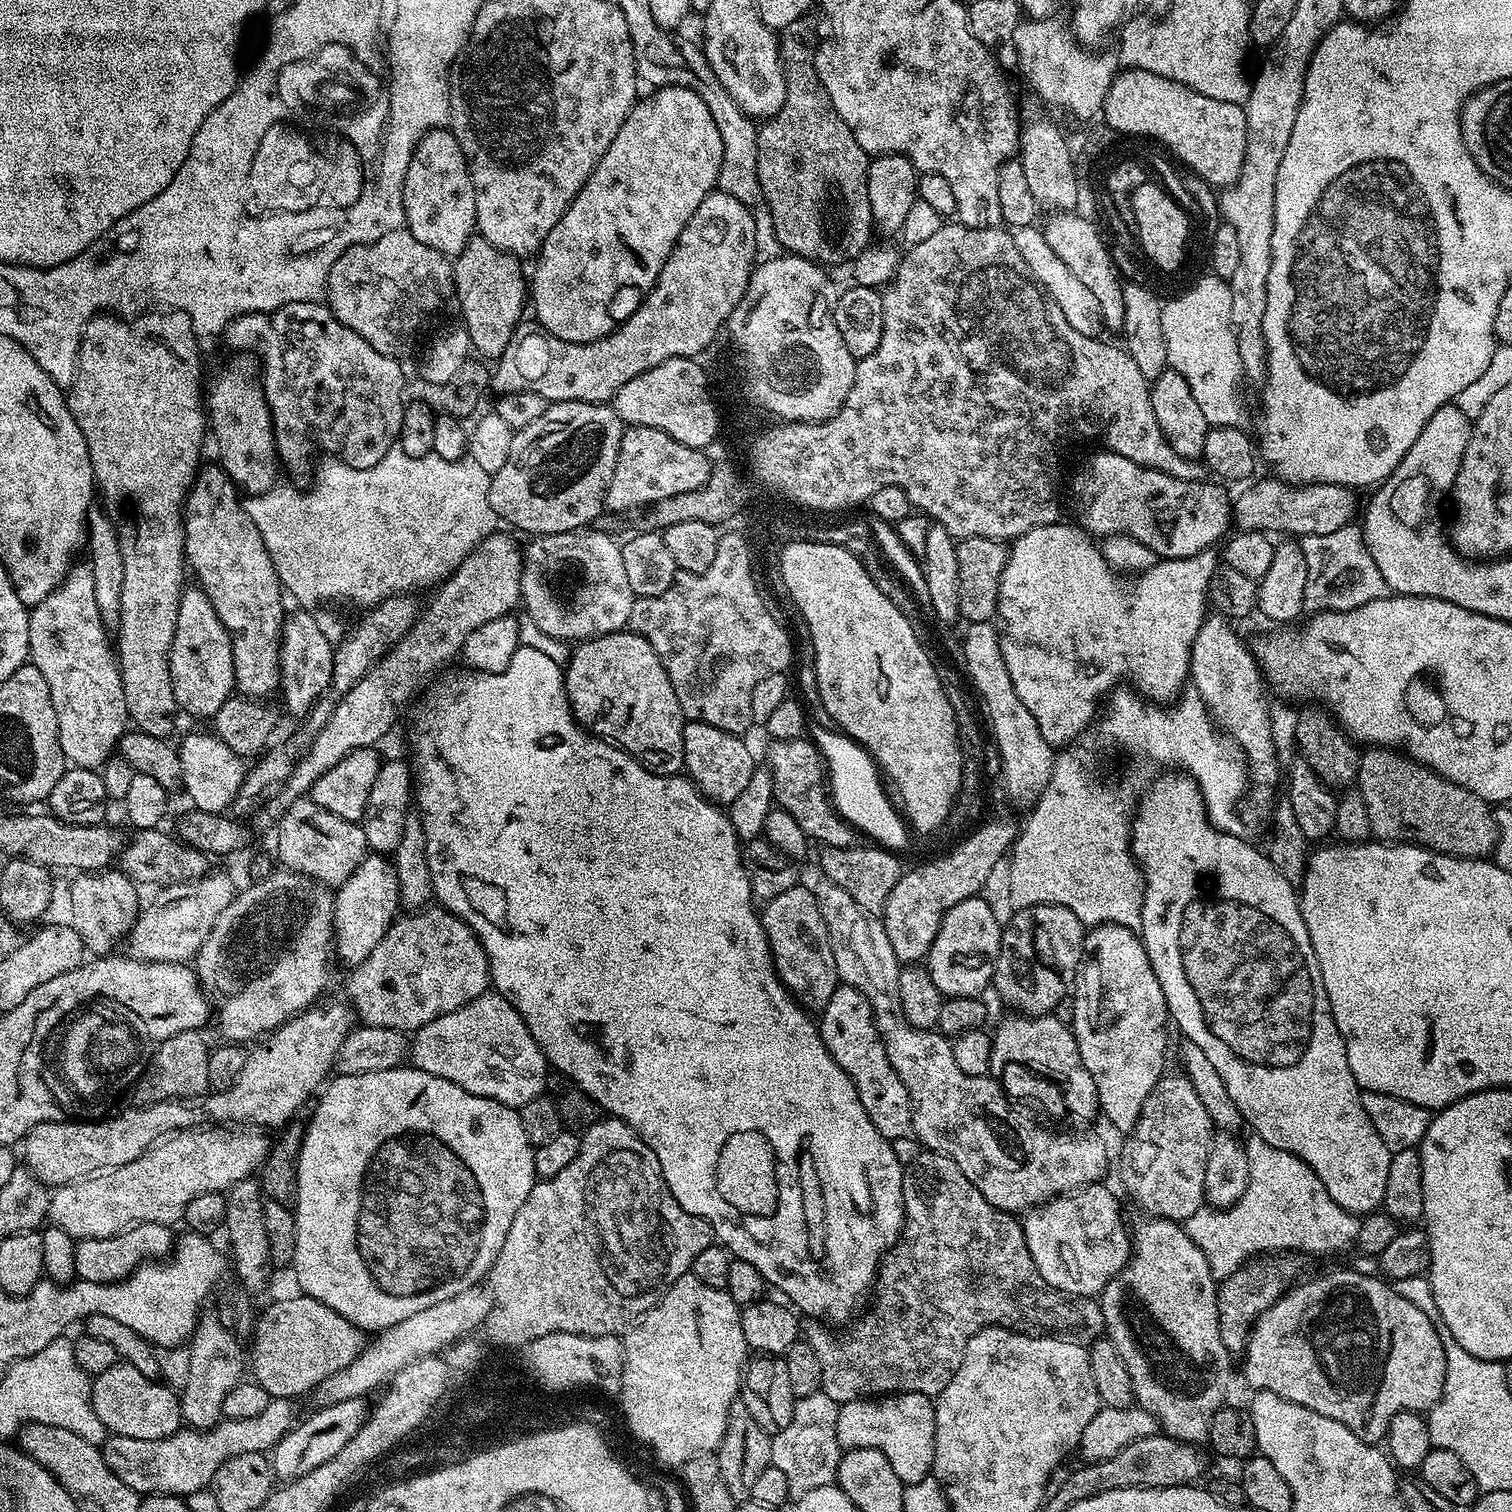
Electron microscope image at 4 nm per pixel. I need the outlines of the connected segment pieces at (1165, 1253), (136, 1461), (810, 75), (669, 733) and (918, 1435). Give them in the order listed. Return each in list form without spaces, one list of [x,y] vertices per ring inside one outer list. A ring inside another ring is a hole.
[[[1148,1216],[1143,1219],[1136,1225],[1131,1225],[1130,1228],[1132,1255],[1128,1257],[1122,1270],[1118,1270],[1118,1274],[1114,1274],[1114,1278],[1110,1278],[1110,1282],[1106,1282],[1106,1286],[1100,1291],[1098,1303],[1104,1315],[1104,1332],[1107,1339],[1111,1340],[1112,1345],[1118,1350],[1122,1362],[1126,1362],[1126,1371],[1130,1373],[1135,1403],[1139,1407],[1145,1408],[1153,1416],[1163,1435],[1181,1440],[1184,1444],[1200,1446],[1207,1441],[1210,1418],[1214,1418],[1214,1414],[1219,1408],[1225,1407],[1227,1400],[1224,1399],[1228,1396],[1228,1383],[1232,1380],[1234,1356],[1222,1344],[1222,1336],[1219,1334],[1218,1298],[1216,1297],[1218,1282],[1210,1270],[1210,1262],[1206,1262],[1206,1254],[1202,1254],[1202,1250],[1198,1250],[1198,1246],[1194,1246],[1194,1242],[1190,1242],[1190,1234],[1186,1234],[1184,1227],[1177,1221],[1163,1220],[1160,1216]]]
[[[272,1398],[258,1418],[221,1419],[214,1428],[181,1430],[161,1440],[109,1435],[102,1445],[104,1461],[122,1482],[126,1482],[126,1486],[130,1486],[130,1490],[187,1498],[211,1485],[222,1462],[238,1454],[271,1453],[277,1442],[297,1423],[298,1415],[292,1404],[295,1403],[288,1398]]]
[[[809,14],[798,18],[779,33],[780,67],[786,78],[786,98],[782,110],[776,116],[769,116],[758,128],[758,174],[762,200],[776,227],[776,237],[780,239],[780,247],[785,253],[814,260],[821,265],[829,266],[839,258],[840,252],[828,241],[824,233],[824,212],[820,207],[828,196],[832,184],[840,191],[844,199],[844,233],[840,236],[840,244],[848,258],[855,258],[862,250],[873,243],[874,225],[870,214],[870,198],[866,190],[868,177],[868,153],[858,146],[850,126],[842,122],[838,110],[830,102],[826,90],[816,73],[818,59],[818,43],[821,21],[815,20],[815,15]]]
[[[625,630],[577,643],[564,668],[564,685],[581,728],[623,748],[659,776],[676,776],[684,768],[684,711],[646,638]]]
[[[897,1392],[875,1398],[847,1400],[838,1410],[838,1442],[841,1449],[869,1448],[886,1454],[894,1474],[904,1485],[922,1482],[932,1475],[936,1405],[933,1397]]]

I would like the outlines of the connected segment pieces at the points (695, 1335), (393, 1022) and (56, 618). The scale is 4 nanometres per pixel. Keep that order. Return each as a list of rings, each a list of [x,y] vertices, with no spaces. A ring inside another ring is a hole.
[[[691,1274],[678,1278],[678,1282],[671,1284],[664,1292],[664,1297],[649,1310],[645,1316],[641,1316],[627,1332],[623,1333],[624,1361],[622,1362],[622,1382],[618,1393],[619,1411],[625,1412],[631,1421],[632,1428],[644,1440],[655,1444],[656,1452],[663,1457],[664,1462],[682,1461],[685,1457],[692,1456],[693,1452],[708,1451],[715,1453],[719,1449],[722,1438],[726,1434],[726,1422],[730,1414],[730,1406],[740,1395],[740,1377],[744,1375],[744,1366],[750,1356],[750,1349],[740,1321],[741,1305],[730,1298],[730,1294],[722,1288],[706,1286],[706,1282],[698,1282],[698,1278]]]
[[[429,906],[421,911],[401,915],[393,920],[388,933],[374,946],[374,954],[366,962],[355,965],[348,976],[347,1003],[351,1004],[361,1025],[382,1026],[405,1034],[414,1034],[422,1026],[450,1014],[474,998],[483,996],[490,988],[488,959],[482,942],[452,912],[439,906]]]
[[[87,563],[69,567],[64,580],[30,612],[30,662],[46,678],[50,686],[50,702],[54,702],[54,714],[58,714],[60,745],[65,761],[78,768],[101,769],[108,757],[117,751],[130,721],[126,710],[126,694],[122,690],[122,678],[117,653],[110,639],[109,629],[98,614],[98,602],[94,602],[94,574]]]

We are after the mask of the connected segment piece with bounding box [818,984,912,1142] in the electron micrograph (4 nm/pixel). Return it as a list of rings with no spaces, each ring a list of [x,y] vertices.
[[[840,984],[834,994],[830,994],[830,1002],[826,1002],[819,1013],[818,1023],[826,1048],[854,1082],[858,1098],[862,1098],[870,1114],[870,1122],[874,1122],[874,1130],[878,1130],[882,1138],[893,1142],[899,1142],[904,1135],[909,1135],[912,1132],[910,1094],[902,1084],[902,1078],[898,1078],[894,1066],[890,1064],[866,994],[862,994],[862,990],[854,990],[848,984]]]

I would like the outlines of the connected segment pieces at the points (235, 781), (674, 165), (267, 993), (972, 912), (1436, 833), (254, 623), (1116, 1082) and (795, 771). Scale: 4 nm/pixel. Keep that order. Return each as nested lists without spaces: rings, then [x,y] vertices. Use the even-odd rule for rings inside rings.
[[[211,731],[192,732],[178,744],[182,764],[182,792],[193,799],[194,809],[204,812],[227,813],[236,800],[244,781],[246,764]]]
[[[667,84],[664,88],[658,88],[649,93],[645,100],[644,97],[637,99],[632,105],[630,114],[622,122],[614,142],[610,142],[610,150],[606,150],[606,154],[584,183],[582,190],[566,210],[566,214],[558,218],[558,226],[554,226],[550,234],[546,234],[544,245],[540,247],[538,253],[540,261],[537,262],[533,272],[531,269],[530,304],[531,307],[532,304],[536,307],[535,319],[546,331],[554,334],[554,338],[562,338],[566,342],[579,344],[594,342],[610,334],[618,324],[630,318],[630,314],[638,310],[638,306],[647,298],[649,290],[656,285],[656,279],[662,274],[662,268],[666,266],[686,222],[694,218],[694,210],[698,210],[698,206],[702,206],[704,199],[717,187],[722,166],[722,134],[718,134],[718,126],[714,126],[714,114],[710,114],[710,106],[706,106],[706,102],[702,102],[702,98],[694,90],[683,88],[678,84]]]
[[[291,870],[273,871],[270,878],[266,878],[266,882],[261,884],[252,884],[248,886],[245,892],[237,891],[232,897],[230,906],[226,906],[226,910],[222,910],[222,914],[218,916],[218,922],[214,924],[214,930],[210,930],[210,934],[206,938],[206,942],[200,947],[200,952],[196,955],[194,964],[199,969],[199,982],[204,994],[214,1009],[214,1024],[220,1027],[220,1040],[241,1046],[249,1043],[243,1032],[252,1032],[255,1030],[261,1037],[267,1037],[276,1029],[287,1023],[294,1016],[300,1015],[301,1012],[313,1007],[321,999],[320,996],[324,992],[324,987],[328,984],[328,963],[334,960],[334,933],[332,930],[332,913],[334,911],[334,892],[327,884],[322,884],[312,876],[304,876],[300,872]]]
[[[977,894],[958,902],[958,906],[951,908],[942,918],[942,926],[934,938],[926,957],[926,967],[930,978],[934,978],[934,986],[943,996],[954,998],[970,998],[980,996],[984,991],[989,991],[992,984],[992,975],[998,962],[998,950],[1000,949],[1000,934],[1002,920],[996,917],[996,912],[983,900],[983,895]]]
[[[1365,747],[1360,754],[1355,787],[1366,802],[1366,810],[1370,813],[1370,830],[1377,841],[1420,844],[1432,852],[1445,852],[1448,856],[1469,858],[1488,858],[1496,851],[1498,829],[1493,805],[1478,798],[1478,794],[1450,783],[1426,765],[1419,764],[1397,749]]]
[[[205,463],[197,471],[196,481],[184,499],[184,558],[187,567],[197,576],[199,588],[210,598],[210,606],[222,618],[222,626],[230,634],[234,654],[236,688],[249,698],[268,698],[280,687],[280,635],[284,629],[286,593],[270,562],[270,554],[258,534],[258,526],[246,514],[244,500],[232,479],[219,463]]]
[[[1098,924],[1085,935],[1084,958],[1080,961],[1072,1000],[1070,1027],[1078,1042],[1078,1054],[1086,1070],[1090,1070],[1094,1086],[1098,1086],[1100,1112],[1118,1131],[1131,1133],[1150,1090],[1154,1090],[1160,1077],[1165,1075],[1164,1055],[1168,1052],[1168,1036],[1164,1033],[1164,1023],[1167,1025],[1170,1020],[1166,998],[1148,961],[1144,941],[1133,929],[1117,924]]]
[[[772,740],[769,745],[766,767],[774,782],[775,803],[785,808],[794,822],[802,826],[809,841],[816,843],[817,840],[824,848],[853,847],[854,828],[833,807],[829,785],[826,783],[825,758],[812,740]]]

